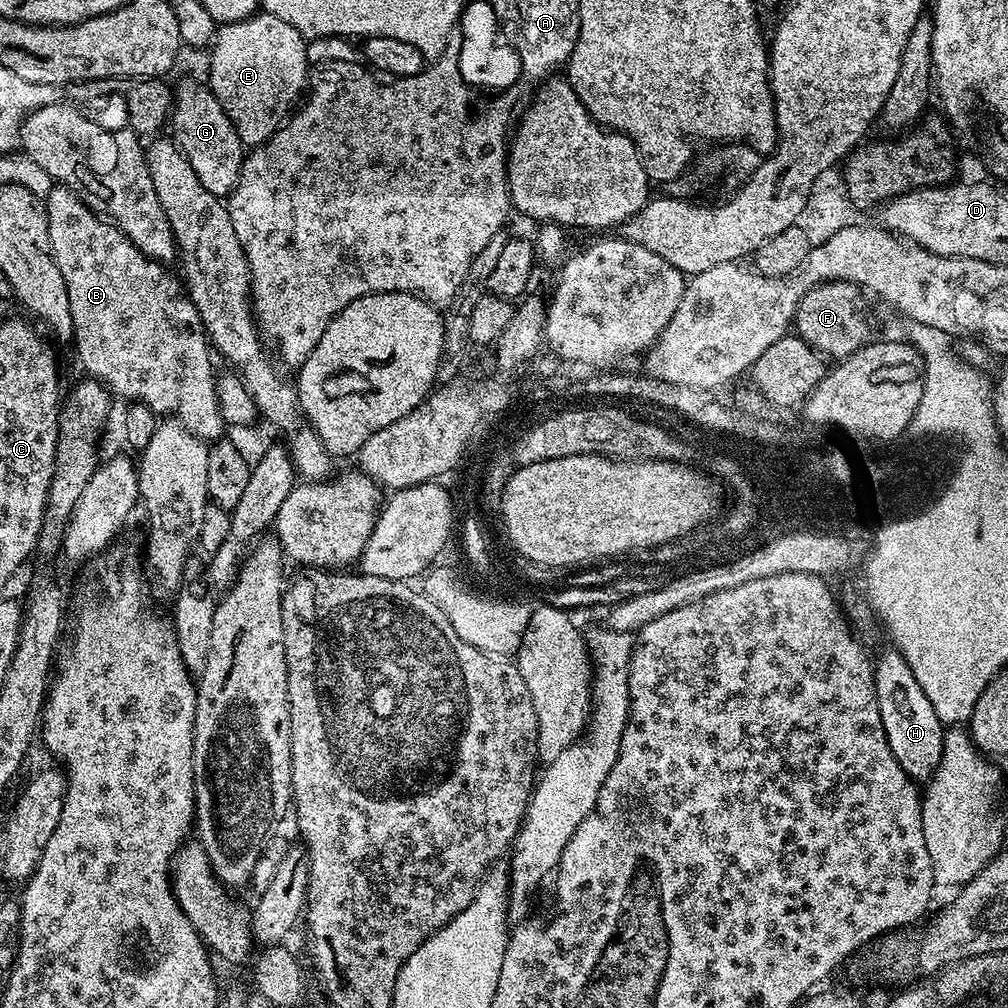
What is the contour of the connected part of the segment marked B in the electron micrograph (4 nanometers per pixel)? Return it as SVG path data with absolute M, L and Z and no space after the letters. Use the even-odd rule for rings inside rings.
M53 186L49 190L46 199L48 206L48 221L50 222L50 246L54 254L54 262L58 262L58 270L62 270L62 278L66 282L66 294L70 298L70 318L72 319L72 334L74 345L76 344L76 356L80 364L85 368L87 375L100 381L113 397L125 396L125 401L145 404L149 410L157 414L171 414L179 420L193 437L205 442L215 442L225 435L226 421L220 413L220 399L216 396L217 373L212 373L212 360L208 357L210 353L210 341L207 332L204 331L204 323L198 314L198 310L188 299L181 281L176 280L168 273L169 269L161 264L159 260L152 260L122 230L117 228L111 220L103 215L92 211L91 207L77 193L63 186Z

